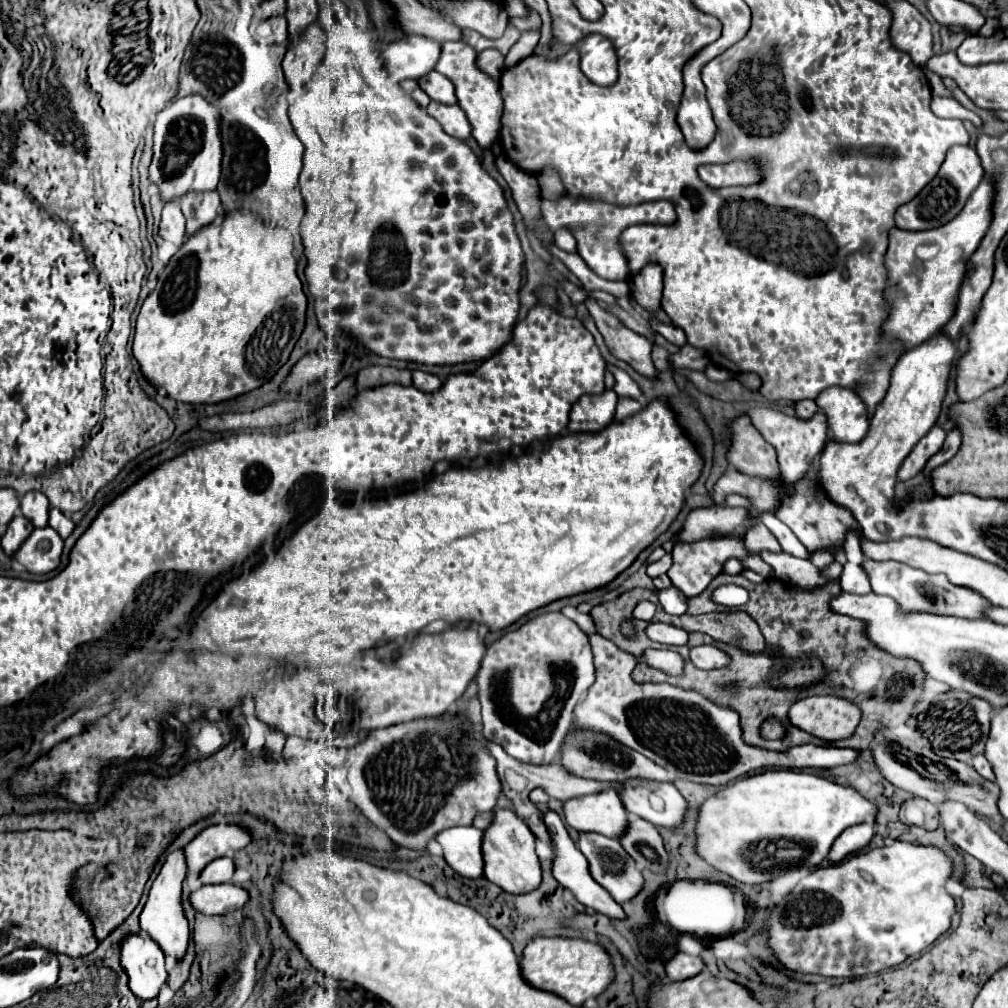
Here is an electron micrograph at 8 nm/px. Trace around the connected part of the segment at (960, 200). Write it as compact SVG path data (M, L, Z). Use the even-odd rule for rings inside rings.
M954 145L938 171L938 175L920 191L916 199L906 203L904 207L898 207L896 211L896 227L906 231L924 231L924 229L936 229L952 221L964 207L970 193L978 187L980 179L984 177L984 169L980 165L980 159L970 145Z

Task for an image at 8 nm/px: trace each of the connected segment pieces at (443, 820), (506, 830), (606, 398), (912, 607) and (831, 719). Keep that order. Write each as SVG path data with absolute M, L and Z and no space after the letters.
M454 711L448 721L440 717L424 717L376 729L358 745L346 749L344 763L340 765L344 787L340 789L362 811L362 815L382 829L392 841L402 847L426 851L428 841L434 839L438 831L456 825L472 825L478 813L494 809L496 797L500 795L496 759L488 753L484 743L476 743L476 739L468 735L470 727L472 723L466 713Z
M498 807L494 811L492 823L484 831L482 855L484 855L484 877L502 887L504 891L528 893L540 885L542 869L534 851L534 835L528 831L528 825L512 809Z
M606 389L600 395L582 395L572 411L570 411L570 425L572 433L582 431L600 431L608 423L614 421L618 395L612 389Z
M864 559L864 569L870 577L872 591L878 595L888 595L900 603L902 611L932 611L936 615L954 615L954 617L964 617L964 619L980 619L982 609L988 607L984 599L980 599L976 593L962 589L962 587L952 587L944 575L928 575L916 567L902 565L896 561L868 561Z
M832 695L804 697L790 707L788 719L794 727L822 741L836 741L852 735L860 721L860 709Z

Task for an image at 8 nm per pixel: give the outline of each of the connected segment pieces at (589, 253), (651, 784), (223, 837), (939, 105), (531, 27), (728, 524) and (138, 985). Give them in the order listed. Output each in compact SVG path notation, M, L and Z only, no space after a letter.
M564 195L558 201L548 201L540 197L540 211L548 227L550 223L564 223L564 227L572 229L578 241L578 255L586 261L586 265L598 277L608 279L608 281L628 281L630 279L628 259L620 245L620 235L626 227L636 225L636 223L672 223L676 219L674 207L668 201L618 207L618 205L600 201L600 199L586 199L586 197L572 197L572 195Z
M628 779L618 791L624 809L654 825L676 827L684 821L686 803L672 783L650 779Z
M210 825L186 845L188 869L198 875L210 861L226 855L230 849L244 849L250 841L250 831L240 825Z
M934 95L932 97L932 111L944 119L960 119L960 121L972 119L972 121L976 121L976 115L972 115L968 109L964 109L956 99L948 99L948 97Z
M532 11L526 19L510 19L512 27L516 27L520 33L522 31L536 31L542 23L540 23L540 15L536 15L536 11Z
M700 507L690 511L680 533L666 541L662 547L666 549L666 553L670 553L676 543L696 543L714 535L726 535L728 531L734 531L738 525L752 527L756 523L758 521L752 521L746 509L742 507Z
M128 933L120 943L120 965L128 975L128 987L138 999L154 999L166 983L164 953L156 941Z

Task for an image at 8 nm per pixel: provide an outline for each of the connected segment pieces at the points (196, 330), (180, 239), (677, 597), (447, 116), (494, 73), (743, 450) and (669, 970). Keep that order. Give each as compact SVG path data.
M240 211L240 215L226 215L222 219L222 223L204 227L204 231L200 231L200 235L192 235L192 239L188 239L178 249L178 253L170 259L170 263L158 277L158 285L156 285L154 293L150 293L140 307L140 313L136 319L132 355L138 361L140 373L144 375L144 379L148 383L152 383L156 389L162 387L170 399L180 401L180 403L190 403L190 405L200 405L200 403L216 405L222 401L236 399L244 393L258 389L260 385L268 383L276 375L276 371L288 361L288 357L304 329L304 319L306 319L306 295L304 295L302 283L296 275L296 259L292 257L292 249L294 249L292 237L284 229L264 225L256 215L244 215L244 211Z
M178 203L164 205L158 233L160 233L162 239L174 243L176 247L180 247L184 243L184 235L186 235L184 233L184 215L180 215Z
M670 587L664 591L658 591L658 597L660 597L660 605L664 607L664 611L668 615L684 615L686 613L688 597L680 589Z
M430 101L430 105L426 107L426 113L434 117L448 135L462 139L462 141L470 137L468 117L464 115L464 111L460 111L458 105L442 105L442 103Z
M486 49L476 55L476 67L480 67L480 71L490 75L492 79L500 77L502 65L504 65L504 55L500 55L496 49Z
M740 415L732 421L732 449L728 451L728 461L746 475L768 479L780 475L776 449L764 441L748 415Z
M676 953L666 963L666 975L670 981L684 981L690 975L698 975L704 969L704 963L700 957L692 957L686 953Z

